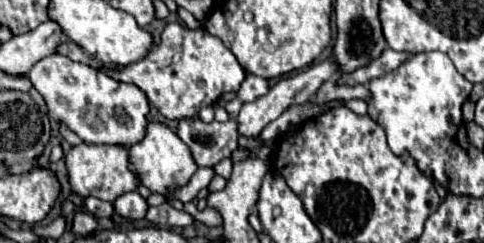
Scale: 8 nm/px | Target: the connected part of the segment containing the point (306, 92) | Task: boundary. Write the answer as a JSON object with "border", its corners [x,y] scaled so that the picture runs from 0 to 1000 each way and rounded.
{"border":[[[669,251],[669,259],[657,259],[657,267],[636,276],[632,292],[612,300],[612,309],[603,309],[603,317],[579,325],[566,358],[558,358],[558,374],[554,374],[550,391],[533,399],[533,407],[521,416],[521,424],[504,424],[504,432],[500,432],[496,473],[488,481],[488,498],[492,498],[492,547],[496,547],[496,556],[508,556],[508,564],[533,556],[558,498],[574,490],[599,432],[624,432],[624,424],[640,416],[640,407],[653,391],[657,358],[661,358],[674,325],[682,325],[690,300],[694,300],[694,267],[690,267],[686,251]]]}

